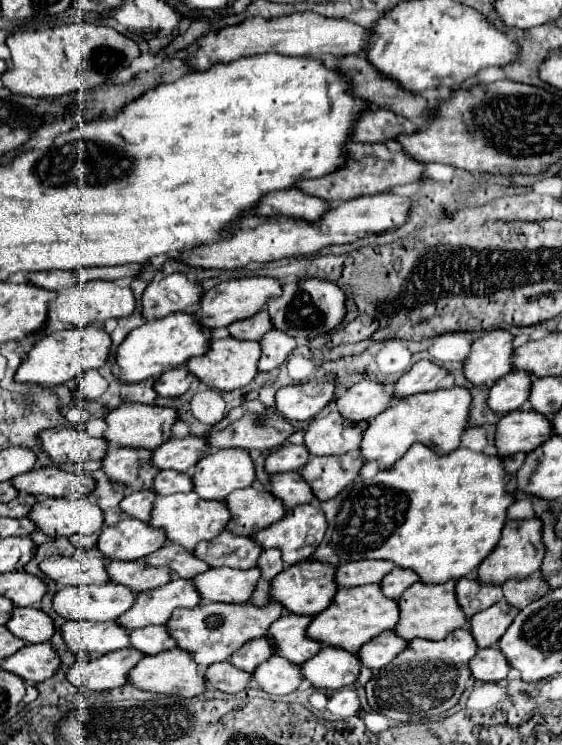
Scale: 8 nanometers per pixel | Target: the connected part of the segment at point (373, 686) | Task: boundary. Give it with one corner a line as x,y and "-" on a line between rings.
455,629
441,641
409,641
407,649
403,649
403,653
399,653
387,667
379,669
377,675
373,675
365,685
369,707
401,723
417,723
445,713
447,709
457,705
465,683
471,679
467,663
475,655
475,651
477,645
469,629

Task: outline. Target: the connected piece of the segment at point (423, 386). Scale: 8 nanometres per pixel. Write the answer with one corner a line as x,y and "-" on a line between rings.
417,361
393,387
393,399
405,399
417,393
437,391
447,371
431,361

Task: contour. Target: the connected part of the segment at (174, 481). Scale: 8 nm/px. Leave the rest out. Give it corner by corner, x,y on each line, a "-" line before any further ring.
159,471
159,475
153,481
153,491
157,495
173,495
173,493
189,493
193,489
191,477
187,473
175,473
175,471

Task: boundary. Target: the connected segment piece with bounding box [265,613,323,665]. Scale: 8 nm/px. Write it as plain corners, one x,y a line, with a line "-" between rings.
287,613
277,621
273,621
265,639
271,639
271,643
275,645
275,653
279,657
285,657
295,665
301,665
323,647
319,641
313,641
305,635
309,623
311,617

